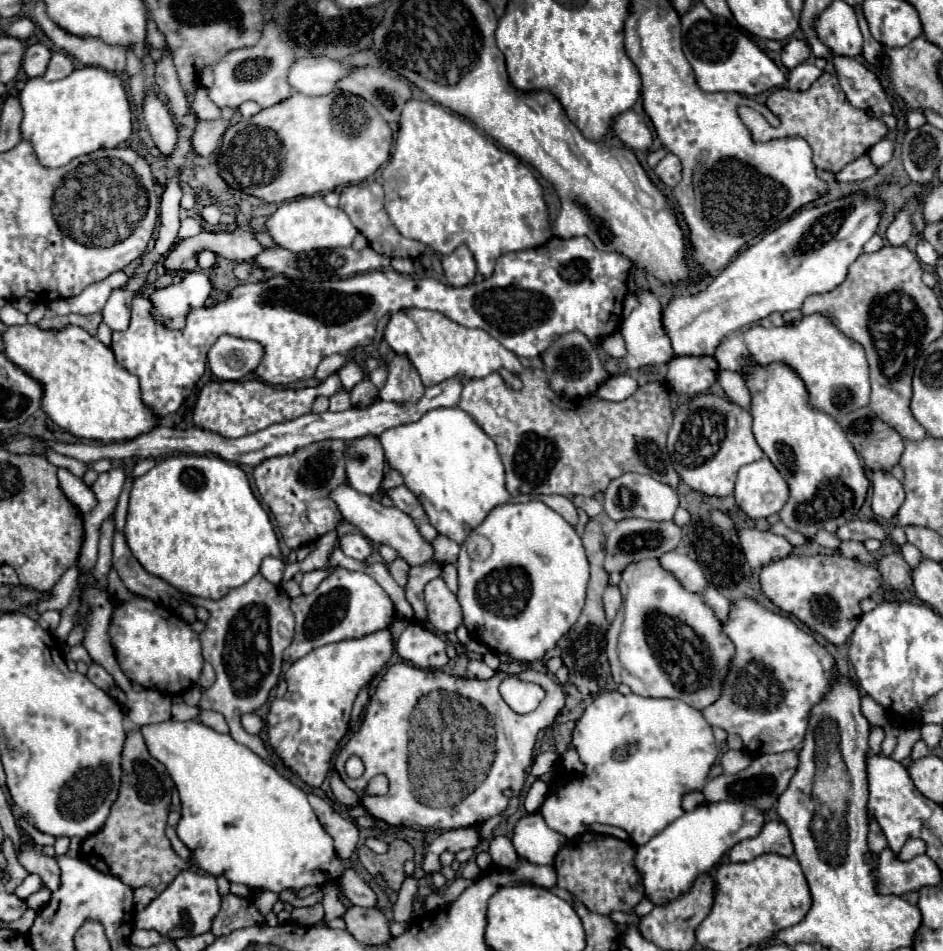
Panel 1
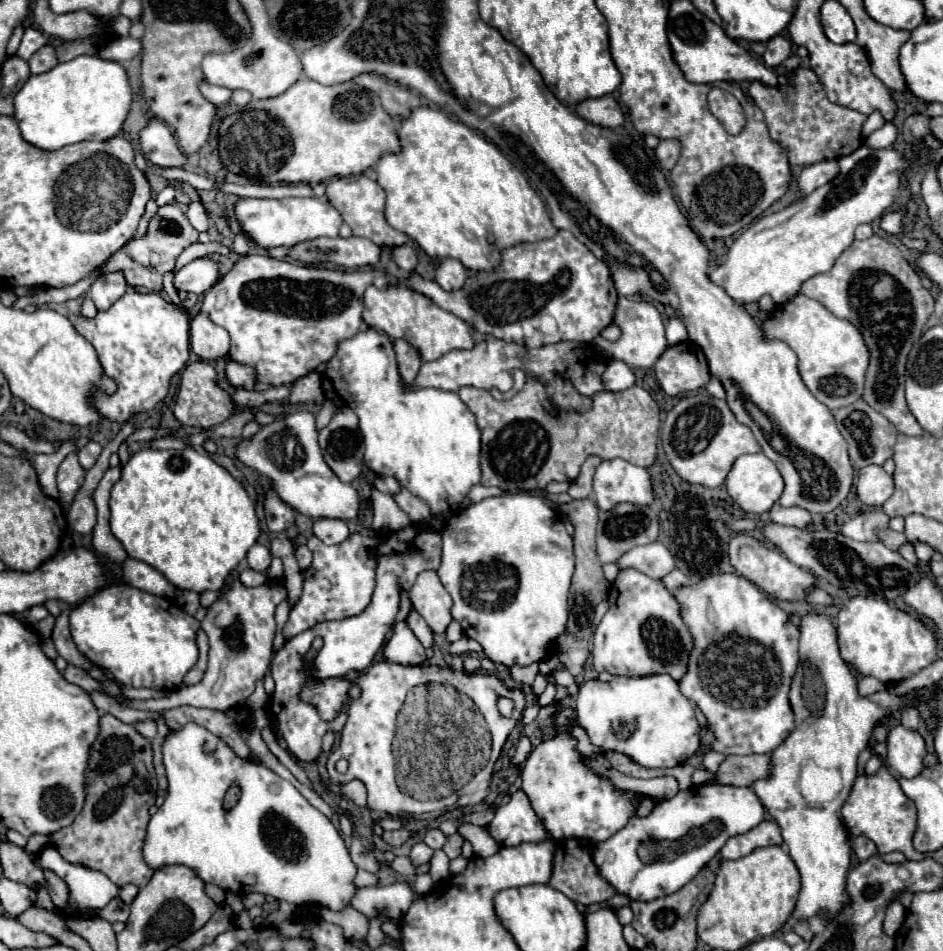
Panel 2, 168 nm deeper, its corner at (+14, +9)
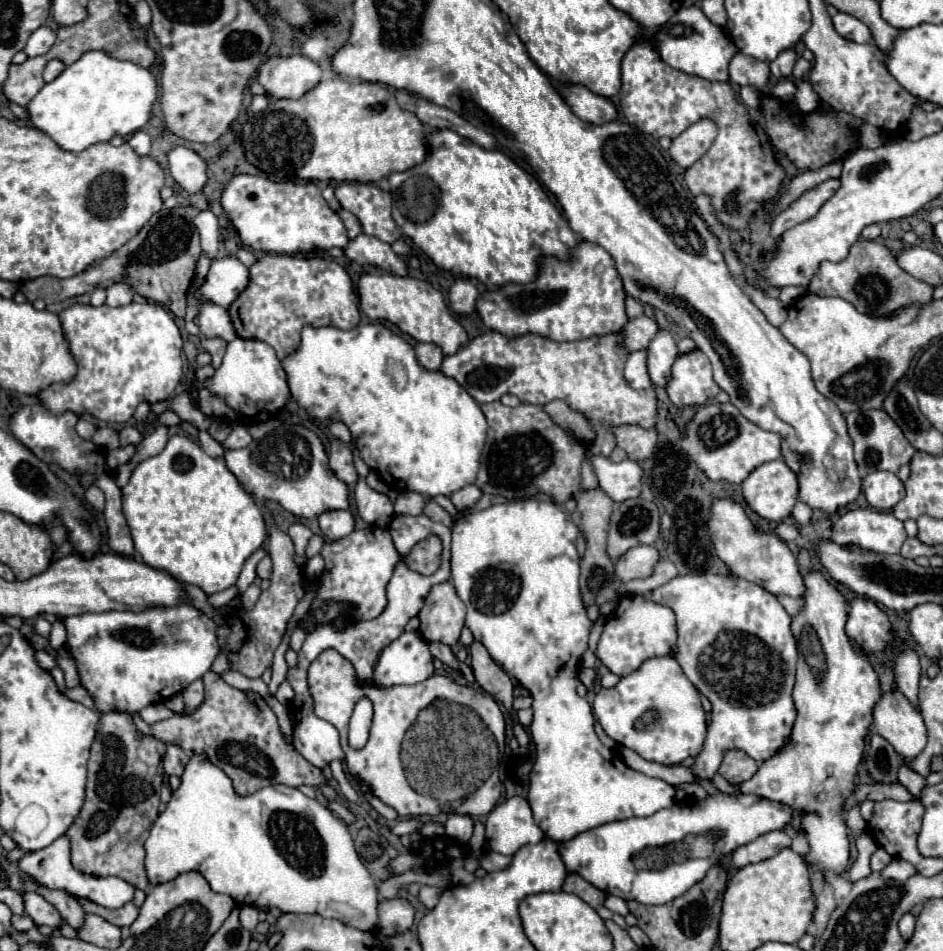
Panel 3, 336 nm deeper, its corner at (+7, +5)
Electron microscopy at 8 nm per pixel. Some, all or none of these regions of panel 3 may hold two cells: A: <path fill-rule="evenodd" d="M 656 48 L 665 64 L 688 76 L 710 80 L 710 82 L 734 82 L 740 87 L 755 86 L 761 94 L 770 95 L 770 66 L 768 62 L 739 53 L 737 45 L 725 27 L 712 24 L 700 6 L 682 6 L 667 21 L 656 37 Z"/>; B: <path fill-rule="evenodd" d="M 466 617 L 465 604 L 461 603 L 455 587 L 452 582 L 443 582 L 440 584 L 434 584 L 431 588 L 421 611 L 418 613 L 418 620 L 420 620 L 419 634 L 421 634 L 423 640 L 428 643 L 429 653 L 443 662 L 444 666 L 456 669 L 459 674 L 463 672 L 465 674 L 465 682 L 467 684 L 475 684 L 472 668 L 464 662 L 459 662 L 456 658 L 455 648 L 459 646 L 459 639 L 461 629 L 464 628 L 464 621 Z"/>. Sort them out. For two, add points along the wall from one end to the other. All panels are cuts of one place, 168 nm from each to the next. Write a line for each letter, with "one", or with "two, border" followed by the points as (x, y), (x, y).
A: two, border (738, 53), (728, 63), (728, 77), (730, 79)
B: two, border (427, 642), (441, 641), (454, 648)

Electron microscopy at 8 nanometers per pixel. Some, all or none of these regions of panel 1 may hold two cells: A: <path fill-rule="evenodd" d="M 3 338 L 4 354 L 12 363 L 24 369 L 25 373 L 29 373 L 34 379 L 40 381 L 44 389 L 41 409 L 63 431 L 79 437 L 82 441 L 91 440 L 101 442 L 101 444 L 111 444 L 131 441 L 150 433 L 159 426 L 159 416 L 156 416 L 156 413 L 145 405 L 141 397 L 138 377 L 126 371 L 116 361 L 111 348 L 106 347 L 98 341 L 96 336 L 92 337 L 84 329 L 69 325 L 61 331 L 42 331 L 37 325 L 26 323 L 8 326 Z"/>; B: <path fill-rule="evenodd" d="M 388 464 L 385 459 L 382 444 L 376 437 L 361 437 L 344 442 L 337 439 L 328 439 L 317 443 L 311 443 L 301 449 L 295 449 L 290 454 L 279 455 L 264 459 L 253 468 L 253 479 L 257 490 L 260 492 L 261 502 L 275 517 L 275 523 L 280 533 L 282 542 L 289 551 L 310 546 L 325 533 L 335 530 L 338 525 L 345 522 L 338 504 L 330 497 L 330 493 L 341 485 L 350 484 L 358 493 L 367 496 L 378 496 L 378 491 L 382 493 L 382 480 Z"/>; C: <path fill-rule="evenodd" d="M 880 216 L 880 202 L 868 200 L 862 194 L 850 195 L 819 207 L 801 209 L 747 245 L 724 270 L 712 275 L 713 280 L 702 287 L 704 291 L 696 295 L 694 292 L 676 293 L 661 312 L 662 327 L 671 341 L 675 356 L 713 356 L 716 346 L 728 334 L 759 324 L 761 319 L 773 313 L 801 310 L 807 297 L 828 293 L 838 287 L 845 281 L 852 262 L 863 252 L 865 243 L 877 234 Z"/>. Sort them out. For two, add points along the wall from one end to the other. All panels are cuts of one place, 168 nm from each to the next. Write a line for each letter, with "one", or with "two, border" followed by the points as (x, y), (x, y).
A: one
B: two, border (346, 442), (343, 457), (345, 459), (345, 475), (348, 483)
C: one

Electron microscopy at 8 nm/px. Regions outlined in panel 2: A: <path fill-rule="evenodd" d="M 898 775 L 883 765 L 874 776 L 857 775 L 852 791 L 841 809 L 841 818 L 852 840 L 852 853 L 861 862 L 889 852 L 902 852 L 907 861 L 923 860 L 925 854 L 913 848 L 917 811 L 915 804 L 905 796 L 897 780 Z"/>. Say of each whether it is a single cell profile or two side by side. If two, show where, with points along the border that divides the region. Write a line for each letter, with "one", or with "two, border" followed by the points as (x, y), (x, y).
A: two, border (851, 839), (857, 835), (864, 835), (875, 845), (879, 854)

